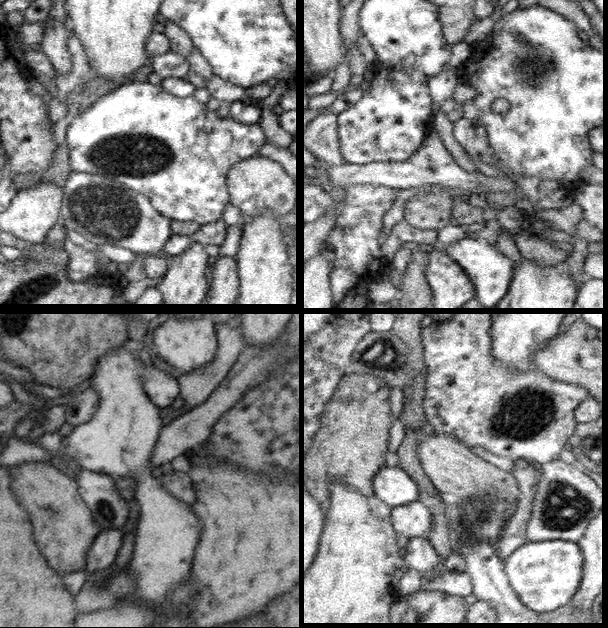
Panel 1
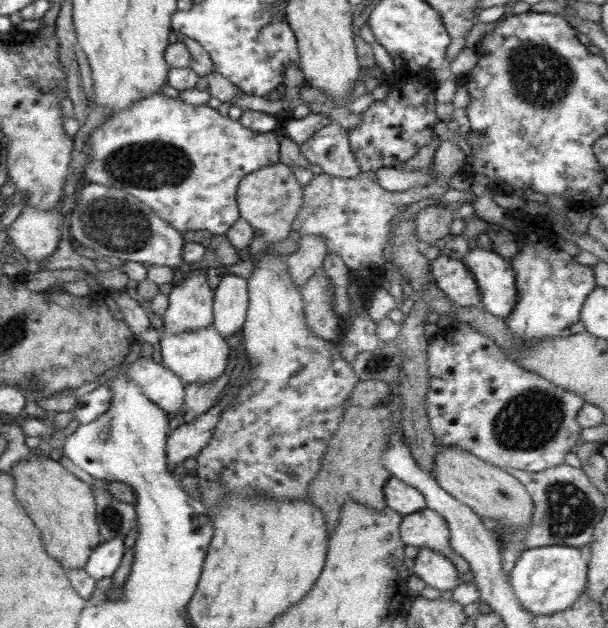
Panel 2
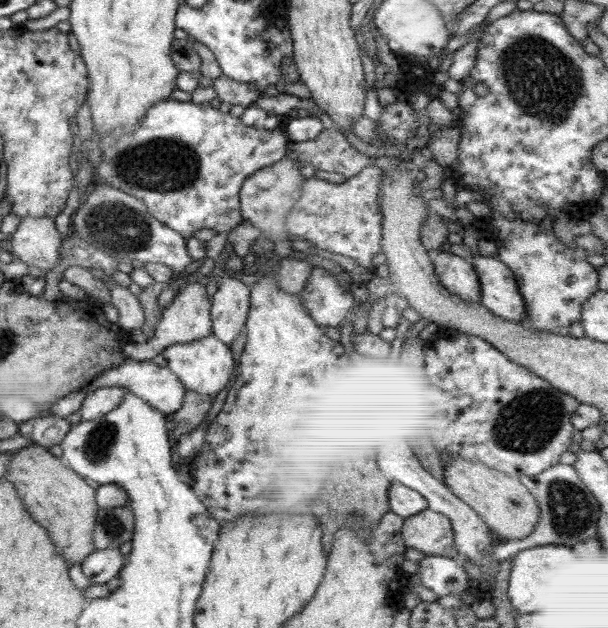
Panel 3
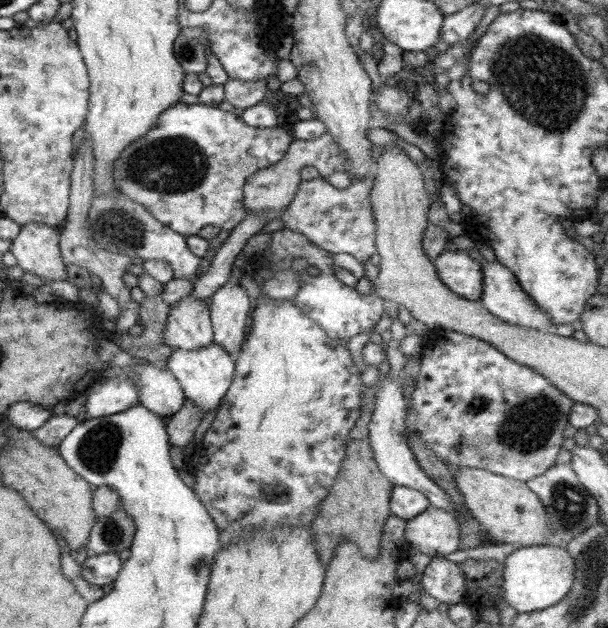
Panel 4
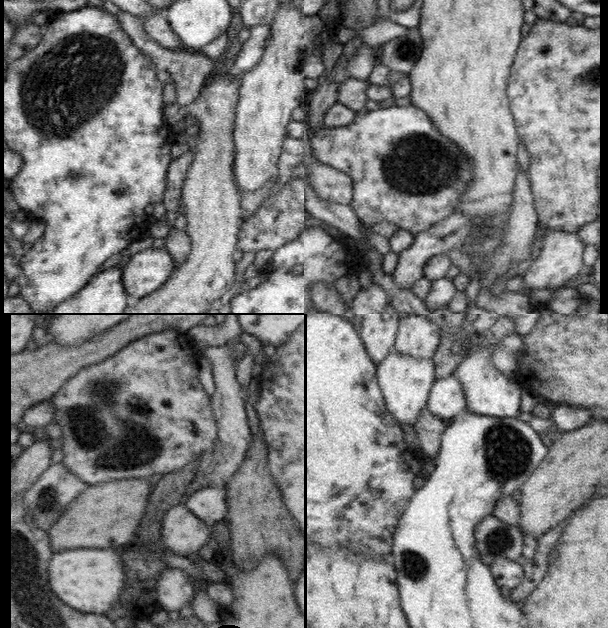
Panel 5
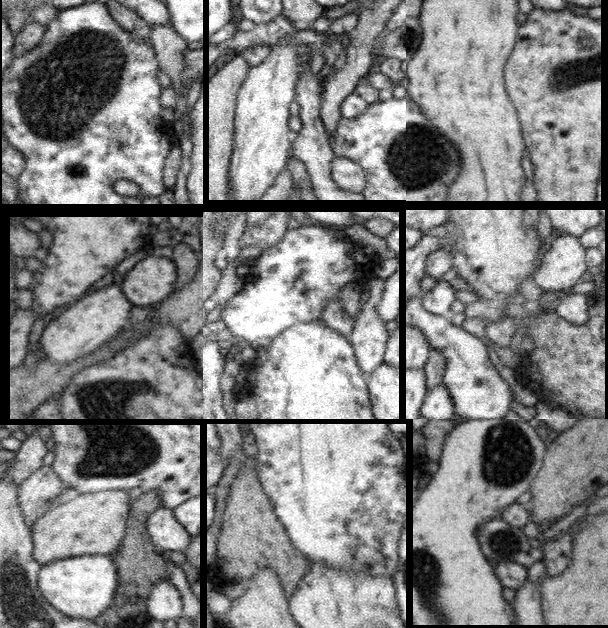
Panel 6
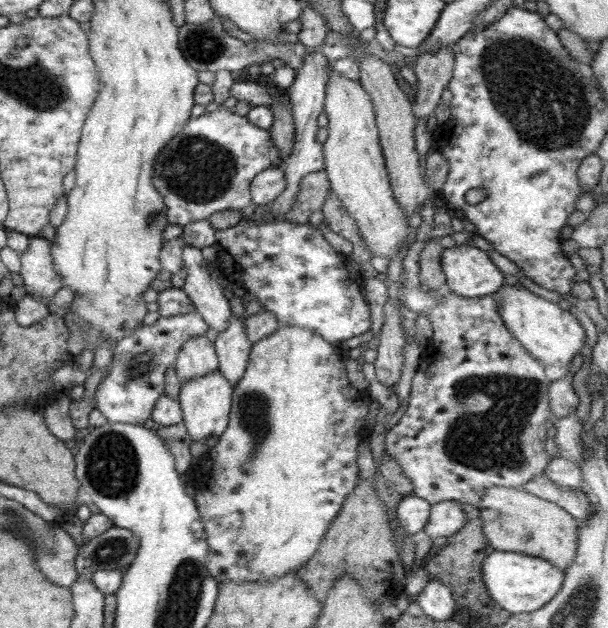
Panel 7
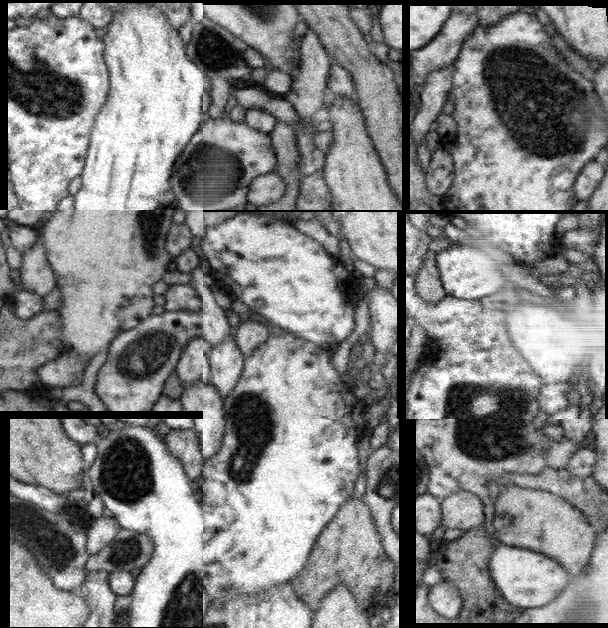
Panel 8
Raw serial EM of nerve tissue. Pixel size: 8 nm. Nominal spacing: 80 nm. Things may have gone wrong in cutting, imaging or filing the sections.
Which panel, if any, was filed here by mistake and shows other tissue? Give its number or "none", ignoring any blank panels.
none

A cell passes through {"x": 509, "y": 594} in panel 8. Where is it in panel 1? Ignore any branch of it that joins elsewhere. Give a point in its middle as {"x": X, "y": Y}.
{"x": 544, "y": 576}

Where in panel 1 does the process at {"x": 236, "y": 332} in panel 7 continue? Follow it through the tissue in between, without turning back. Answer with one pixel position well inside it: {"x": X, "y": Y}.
{"x": 224, "y": 278}

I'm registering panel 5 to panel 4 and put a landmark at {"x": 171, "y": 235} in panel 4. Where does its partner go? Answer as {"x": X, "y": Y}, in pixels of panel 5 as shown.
{"x": 427, "y": 235}

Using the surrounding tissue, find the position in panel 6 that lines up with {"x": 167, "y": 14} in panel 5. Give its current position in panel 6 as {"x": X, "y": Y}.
{"x": 166, "y": 10}

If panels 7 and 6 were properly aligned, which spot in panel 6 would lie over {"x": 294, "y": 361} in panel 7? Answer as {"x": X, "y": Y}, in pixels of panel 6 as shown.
{"x": 306, "y": 363}

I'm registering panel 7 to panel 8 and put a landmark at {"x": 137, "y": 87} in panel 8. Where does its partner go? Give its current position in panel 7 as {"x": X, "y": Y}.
{"x": 129, "y": 84}

